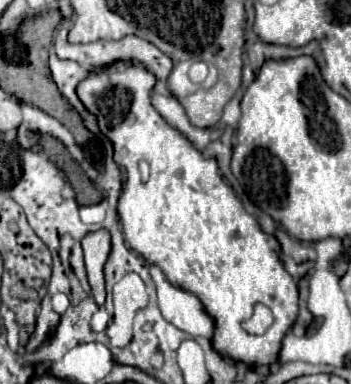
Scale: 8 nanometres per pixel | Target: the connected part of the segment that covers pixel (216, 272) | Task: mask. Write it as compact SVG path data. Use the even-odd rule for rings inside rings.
M129 62L125 70L99 68L91 72L77 84L77 96L87 108L87 112L95 114L97 126L103 136L107 136L113 144L113 160L117 166L125 168L127 180L123 184L123 194L117 204L119 220L125 232L127 244L141 254L149 264L157 264L167 280L173 286L185 288L193 292L213 316L217 324L217 332L213 336L213 346L217 352L231 356L237 362L245 362L249 366L273 364L277 362L277 354L281 348L281 340L287 330L293 326L297 318L297 282L285 272L279 260L279 242L273 236L265 234L259 222L247 214L243 204L233 194L231 186L227 186L219 174L217 162L213 158L205 158L201 150L197 150L177 128L169 126L163 116L151 104L151 92L155 88L155 76L141 64ZM145 160L151 166L151 176L147 182L141 182L141 174L137 164ZM261 302L273 312L273 326L263 336L247 334L241 328L241 322L249 318L253 306Z

